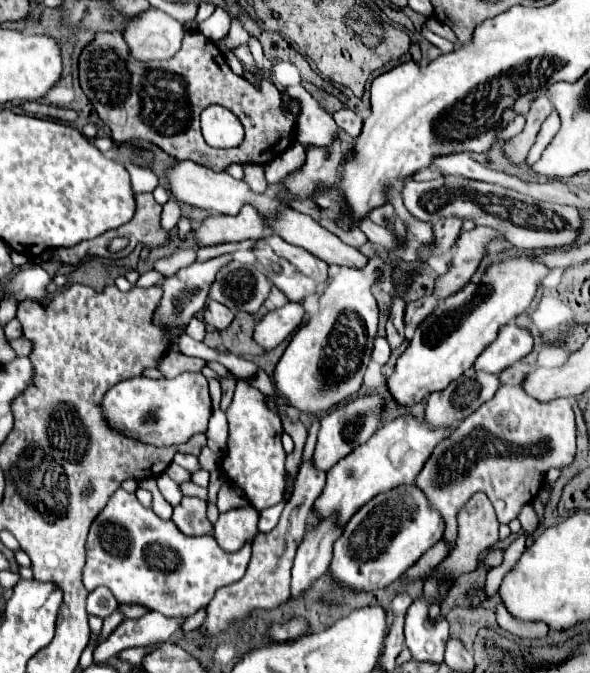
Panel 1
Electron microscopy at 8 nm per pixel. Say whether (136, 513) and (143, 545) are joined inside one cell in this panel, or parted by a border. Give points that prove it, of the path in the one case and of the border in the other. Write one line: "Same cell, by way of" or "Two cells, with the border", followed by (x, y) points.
Same cell, by way of (134, 529)

